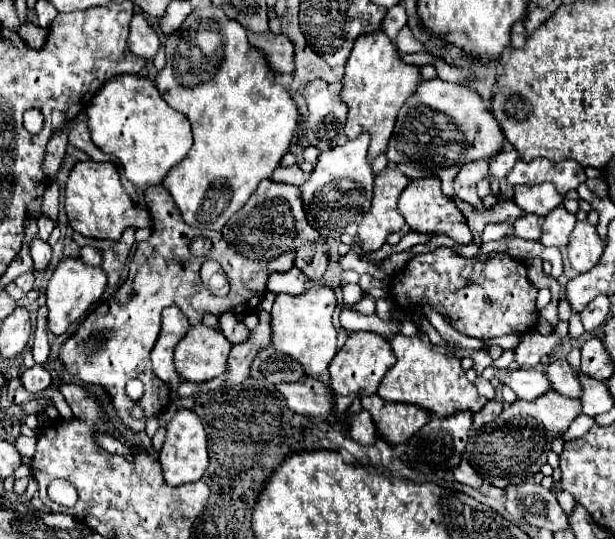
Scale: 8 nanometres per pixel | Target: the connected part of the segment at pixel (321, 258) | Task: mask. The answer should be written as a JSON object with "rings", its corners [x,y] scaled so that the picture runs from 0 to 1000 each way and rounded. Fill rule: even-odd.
{"rings":[[[506,451],[502,458],[496,462],[486,462],[483,466],[483,477],[480,477],[480,492],[509,521],[519,521],[525,510],[528,510],[528,499],[532,499],[532,469],[528,469],[528,458],[519,455],[519,451]]]}

